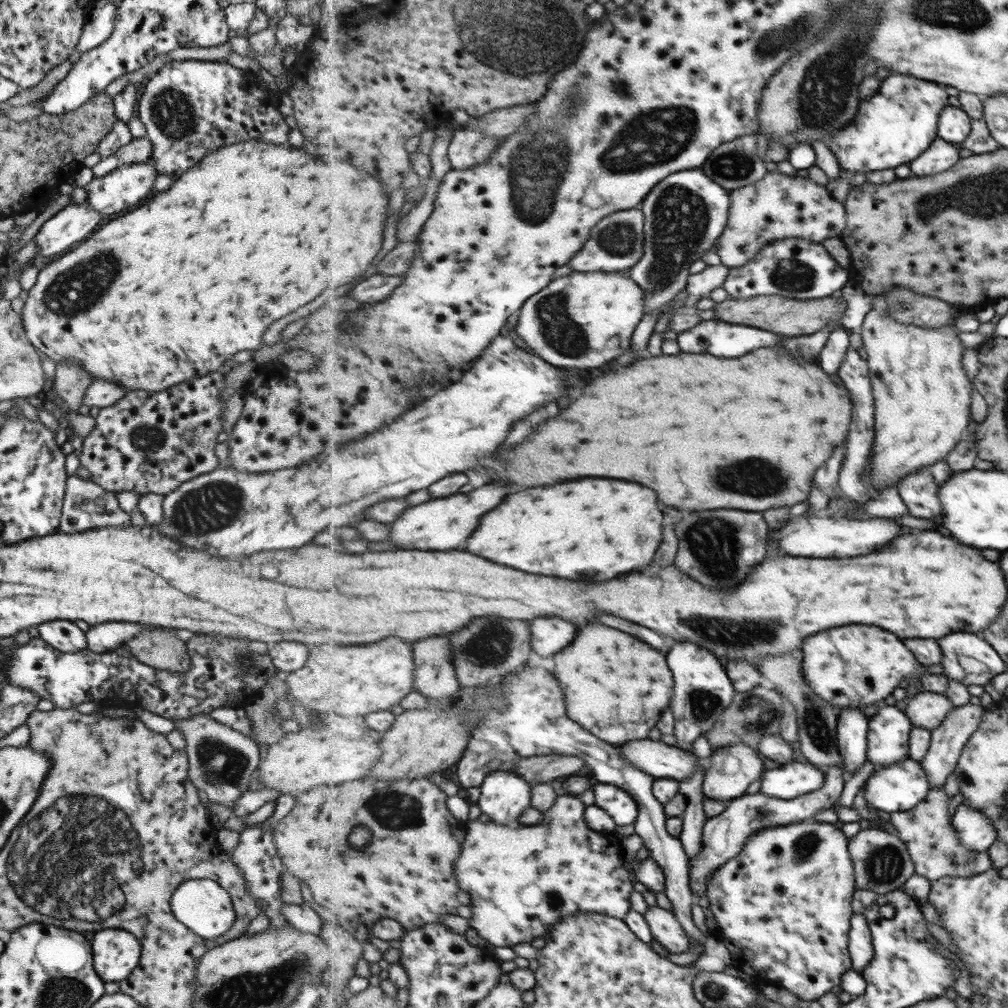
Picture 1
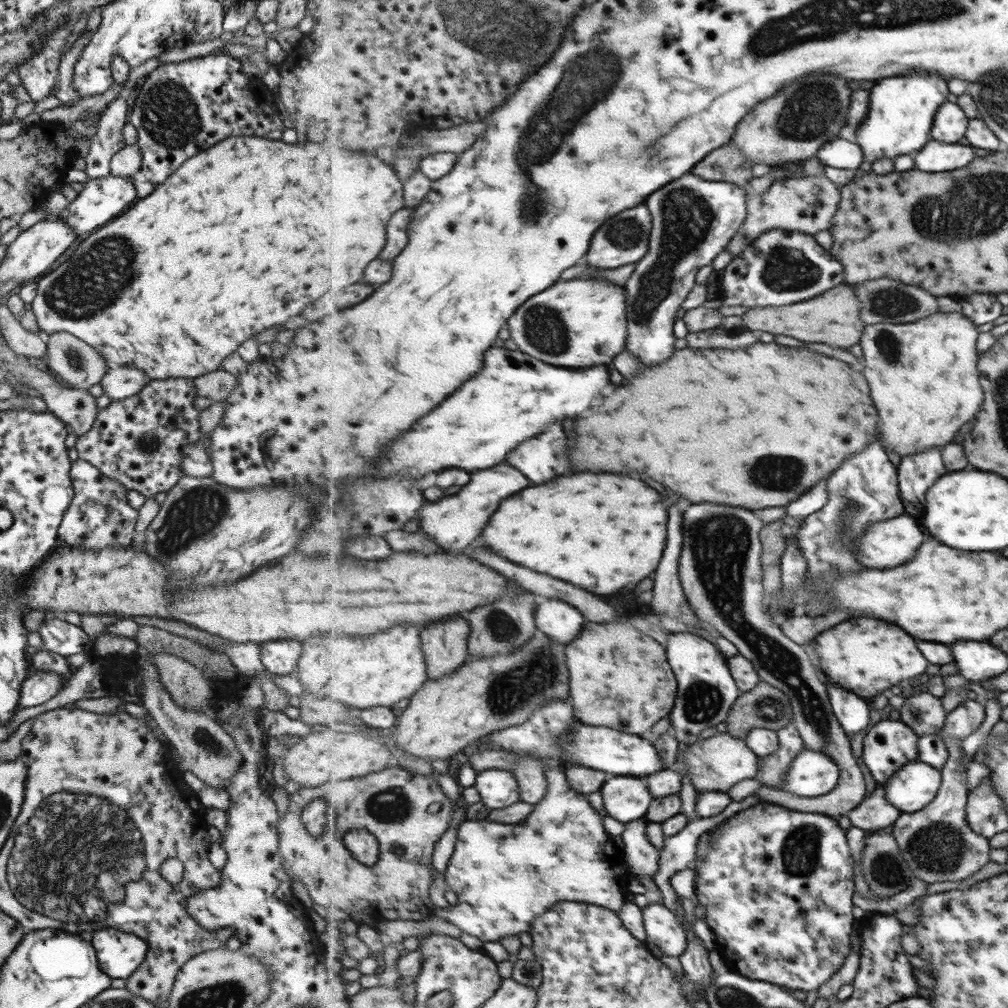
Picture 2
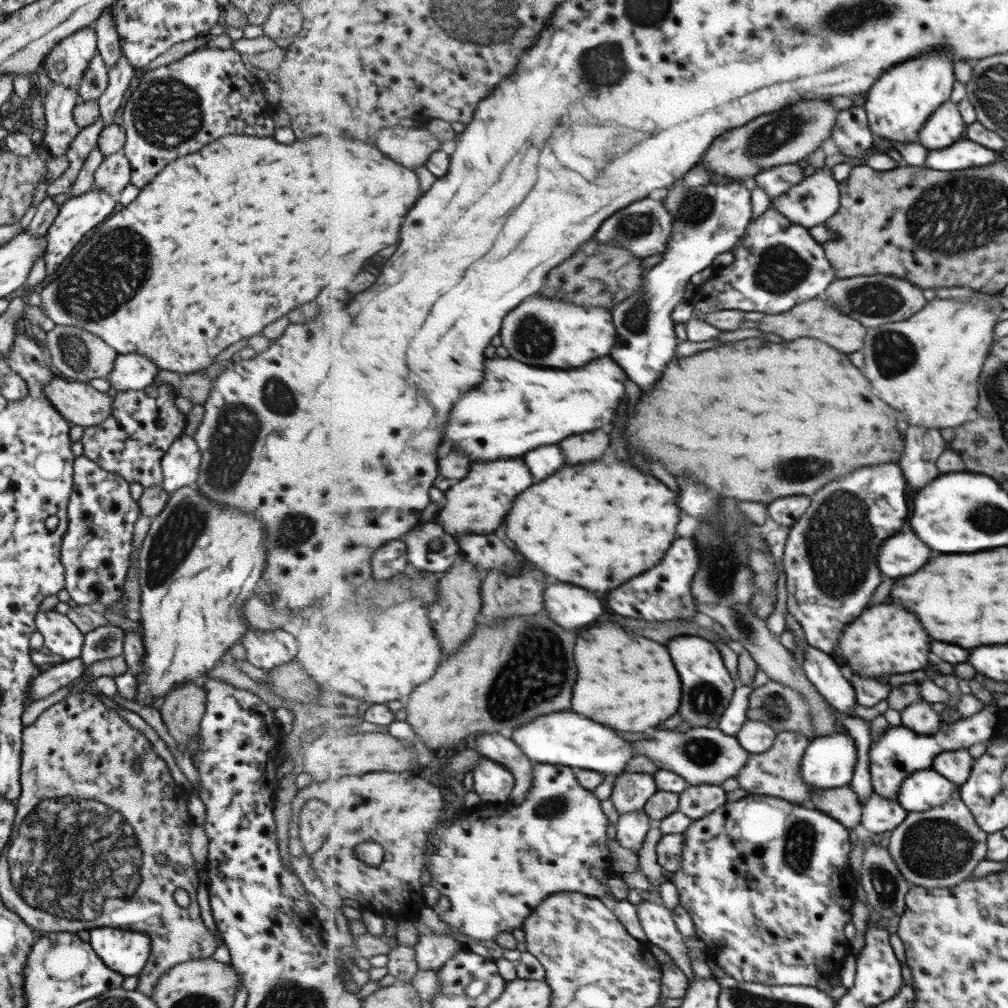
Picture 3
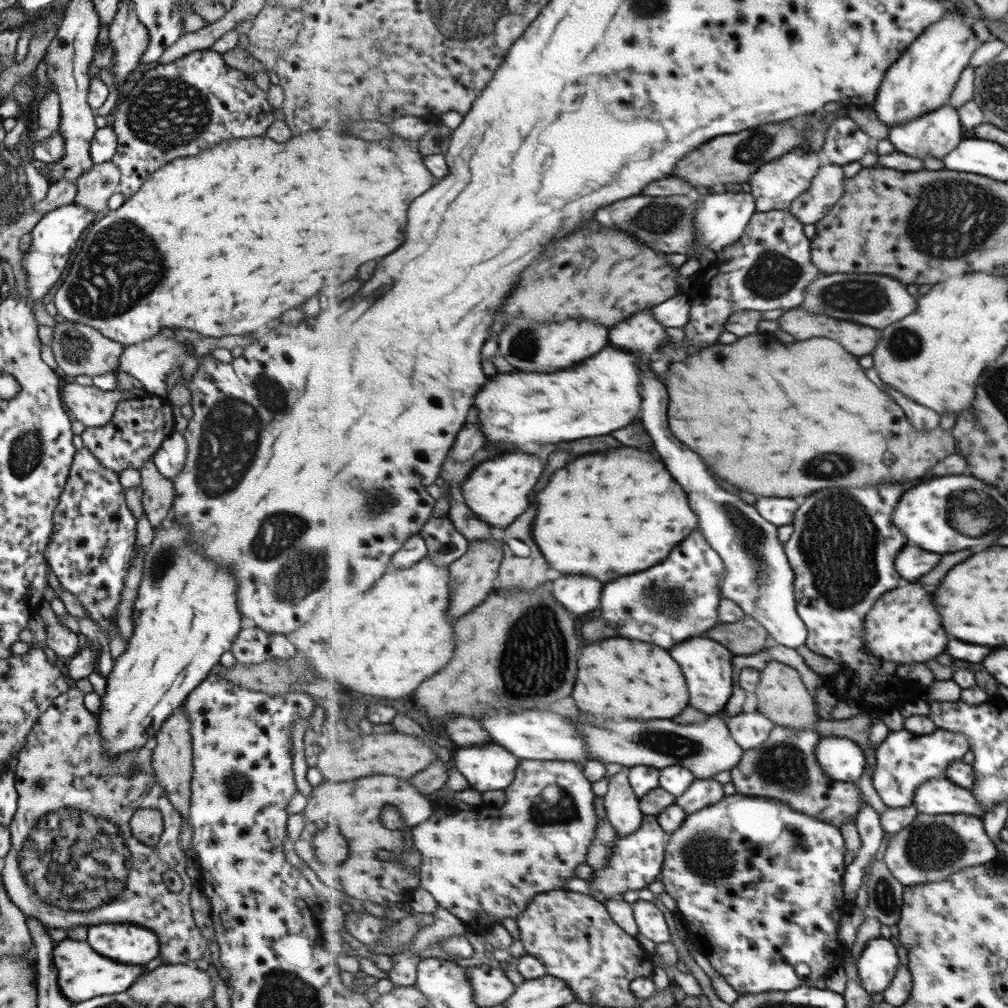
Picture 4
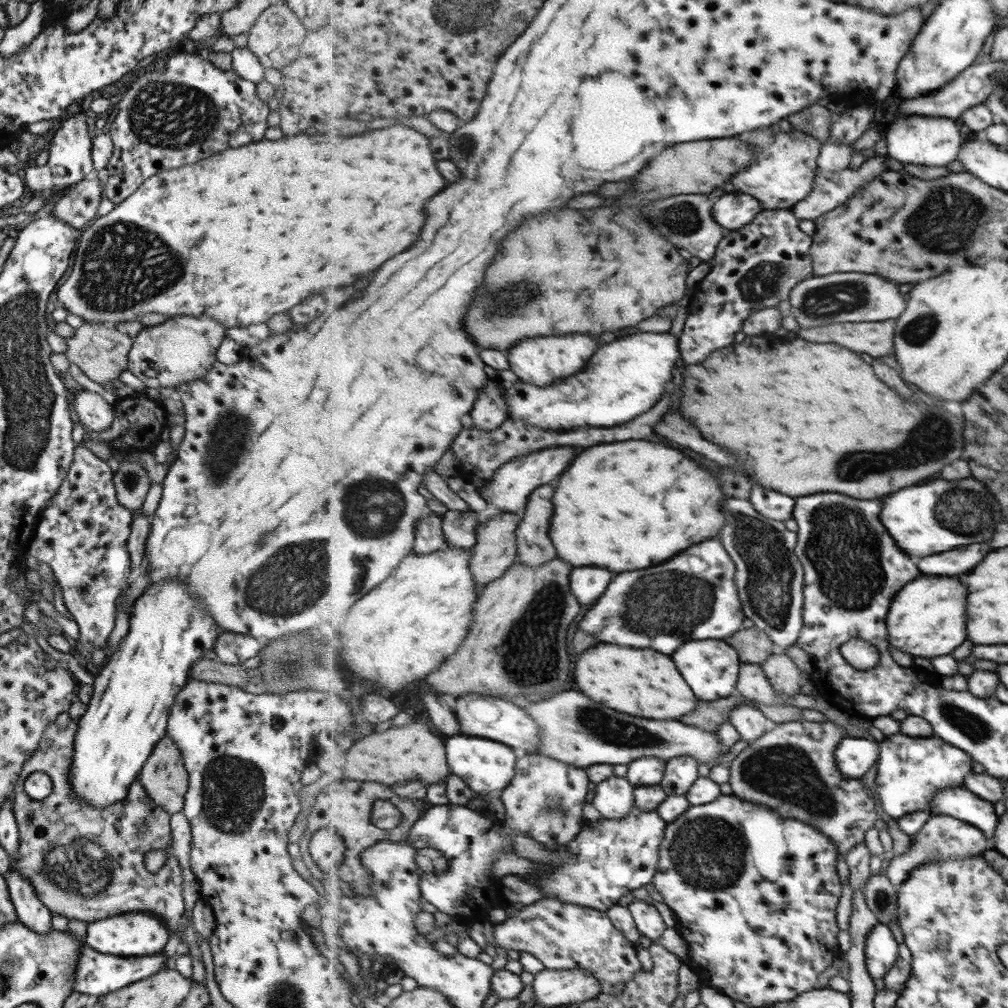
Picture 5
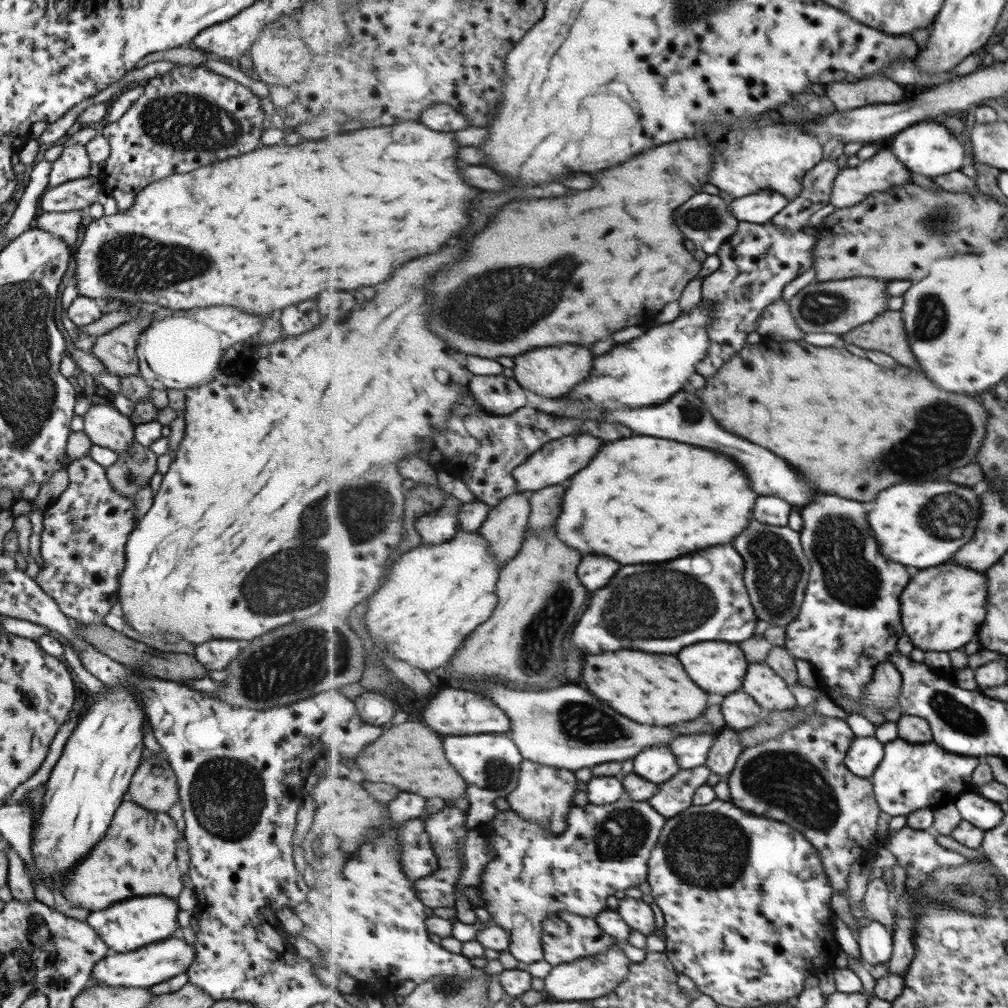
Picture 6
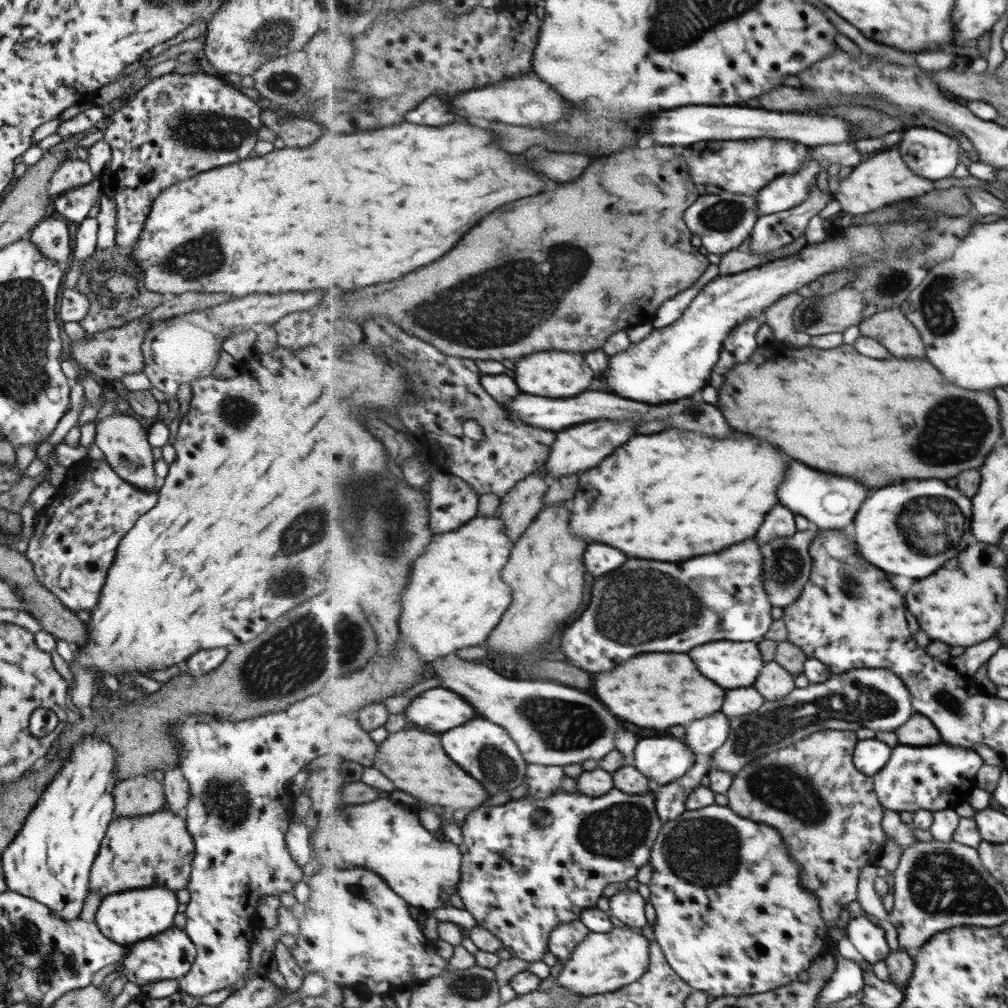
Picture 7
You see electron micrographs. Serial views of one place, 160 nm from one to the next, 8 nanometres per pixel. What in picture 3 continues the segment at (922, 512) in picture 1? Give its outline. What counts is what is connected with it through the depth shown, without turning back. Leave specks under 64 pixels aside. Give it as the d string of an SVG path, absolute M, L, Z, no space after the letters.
M911 425L905 431L906 449L899 465L908 484L920 490L942 475L938 469L938 460L947 450L946 441L939 429Z

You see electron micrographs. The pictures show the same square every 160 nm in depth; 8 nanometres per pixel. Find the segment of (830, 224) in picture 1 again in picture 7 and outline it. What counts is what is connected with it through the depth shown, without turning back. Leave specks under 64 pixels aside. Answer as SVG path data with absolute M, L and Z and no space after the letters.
M887 148L854 167L850 175L841 181L838 192L833 198L841 204L842 211L859 216L884 208L885 205L891 205L893 202L927 194L934 188L935 181L916 175L899 156L899 150Z

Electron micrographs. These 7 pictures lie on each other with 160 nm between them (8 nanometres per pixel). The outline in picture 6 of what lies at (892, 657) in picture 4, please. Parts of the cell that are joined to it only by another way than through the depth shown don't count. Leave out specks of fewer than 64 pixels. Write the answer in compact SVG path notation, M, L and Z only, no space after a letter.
M953 560L949 564L937 566L935 570L921 570L913 580L911 586L906 586L902 594L902 623L907 633L917 648L923 650L939 650L939 652L953 652L963 648L965 644L973 642L977 638L981 624L987 618L987 574L981 574L977 570L965 568L955 564Z

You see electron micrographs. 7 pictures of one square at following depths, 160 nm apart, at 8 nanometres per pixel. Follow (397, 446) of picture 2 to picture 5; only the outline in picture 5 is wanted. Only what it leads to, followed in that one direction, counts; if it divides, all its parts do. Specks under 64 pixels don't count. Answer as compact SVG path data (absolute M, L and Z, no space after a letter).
M671 330L664 333L636 332L622 338L616 338L613 344L603 346L595 358L591 358L589 366L585 372L579 372L571 378L559 380L553 386L539 388L533 384L519 382L507 390L507 400L510 406L510 418L521 418L541 426L541 428L551 428L551 430L571 430L571 428L583 428L583 426L617 426L625 424L629 420L635 420L637 416L649 412L653 406L665 395L668 382L673 380L673 370L677 366L677 360L682 358L680 349L680 336L672 333Z

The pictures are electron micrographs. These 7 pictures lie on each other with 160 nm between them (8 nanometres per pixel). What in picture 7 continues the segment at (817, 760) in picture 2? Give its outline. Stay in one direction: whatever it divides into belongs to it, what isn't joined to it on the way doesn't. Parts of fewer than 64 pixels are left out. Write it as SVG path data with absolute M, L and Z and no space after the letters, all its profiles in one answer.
M877 739L861 740L854 753L854 764L863 774L874 777L885 768L891 756L889 744Z

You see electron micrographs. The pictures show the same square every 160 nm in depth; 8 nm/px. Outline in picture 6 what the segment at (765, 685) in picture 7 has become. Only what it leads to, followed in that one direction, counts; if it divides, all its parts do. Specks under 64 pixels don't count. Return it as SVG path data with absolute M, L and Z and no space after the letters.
M766 662L750 663L742 690L750 694L765 710L789 710L797 704L791 686Z

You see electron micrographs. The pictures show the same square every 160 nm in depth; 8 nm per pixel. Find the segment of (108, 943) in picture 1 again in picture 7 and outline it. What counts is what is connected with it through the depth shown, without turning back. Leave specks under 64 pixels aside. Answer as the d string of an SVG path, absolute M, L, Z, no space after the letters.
M145 887L126 890L122 893L111 893L101 898L94 914L94 923L105 938L128 948L134 942L148 939L154 934L173 927L173 916L177 912L177 904L175 891L163 887Z

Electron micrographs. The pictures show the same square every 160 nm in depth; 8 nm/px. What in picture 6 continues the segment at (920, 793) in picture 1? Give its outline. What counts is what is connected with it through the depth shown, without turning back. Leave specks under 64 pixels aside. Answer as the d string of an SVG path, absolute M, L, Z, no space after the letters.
M979 792L962 793L962 796L955 801L955 806L964 820L968 820L981 830L994 829L1001 824L1004 816L997 803L984 798Z

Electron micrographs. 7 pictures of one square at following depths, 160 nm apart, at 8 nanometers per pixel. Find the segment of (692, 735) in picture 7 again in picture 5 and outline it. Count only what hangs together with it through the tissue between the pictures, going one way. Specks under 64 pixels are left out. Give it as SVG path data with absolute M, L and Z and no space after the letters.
M673 758L667 761L665 777L660 786L668 795L686 795L701 773L702 767L695 758Z

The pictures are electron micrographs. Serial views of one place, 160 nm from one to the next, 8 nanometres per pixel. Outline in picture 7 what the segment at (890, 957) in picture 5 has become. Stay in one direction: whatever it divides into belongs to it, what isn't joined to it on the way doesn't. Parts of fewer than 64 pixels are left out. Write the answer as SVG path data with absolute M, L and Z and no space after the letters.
M868 914L851 918L846 932L847 938L870 963L885 962L892 952L885 930Z

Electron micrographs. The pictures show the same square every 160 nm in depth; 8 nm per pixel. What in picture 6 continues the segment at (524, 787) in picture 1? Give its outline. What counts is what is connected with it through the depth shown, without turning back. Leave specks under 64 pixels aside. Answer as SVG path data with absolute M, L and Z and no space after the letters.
M499 732L487 734L469 734L469 736L447 736L447 758L451 764L469 780L468 818L472 829L485 826L495 820L499 814L495 800L504 798L513 792L519 783L524 757L509 734Z

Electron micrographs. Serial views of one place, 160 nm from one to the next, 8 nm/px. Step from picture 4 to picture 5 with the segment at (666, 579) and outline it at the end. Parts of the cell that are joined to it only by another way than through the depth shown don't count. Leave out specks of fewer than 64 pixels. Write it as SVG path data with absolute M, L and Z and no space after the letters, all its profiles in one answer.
M721 540L695 544L661 566L617 574L579 628L595 634L601 642L653 648L663 654L673 654L691 640L733 637L744 628L746 617L735 580L736 568Z

